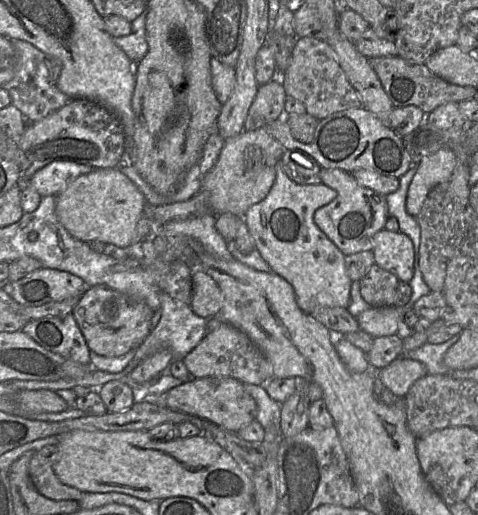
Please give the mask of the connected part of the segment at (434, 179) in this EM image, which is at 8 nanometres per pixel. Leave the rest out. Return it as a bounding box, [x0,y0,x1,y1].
[406,147,457,216]

